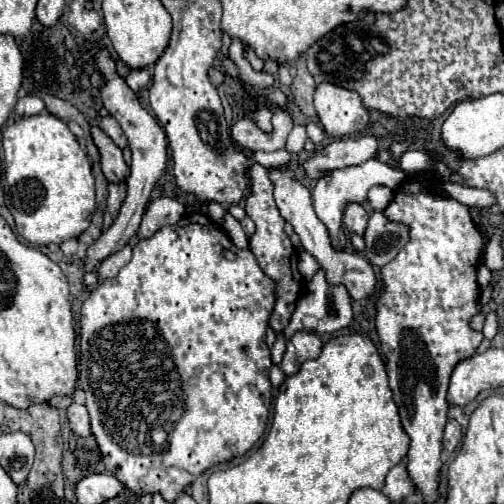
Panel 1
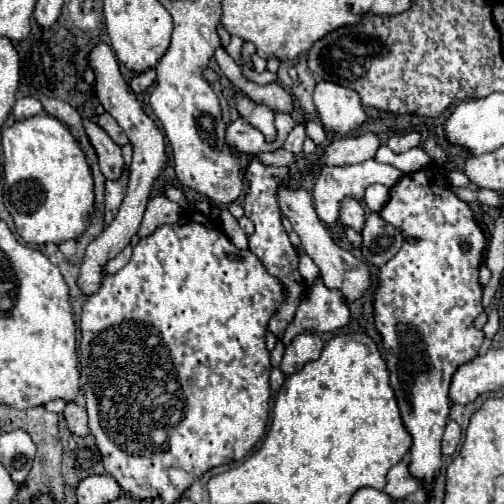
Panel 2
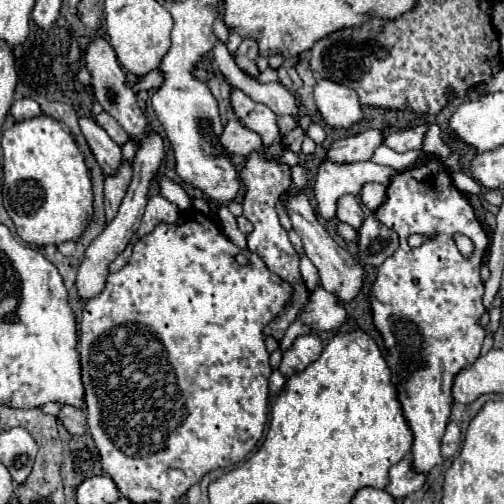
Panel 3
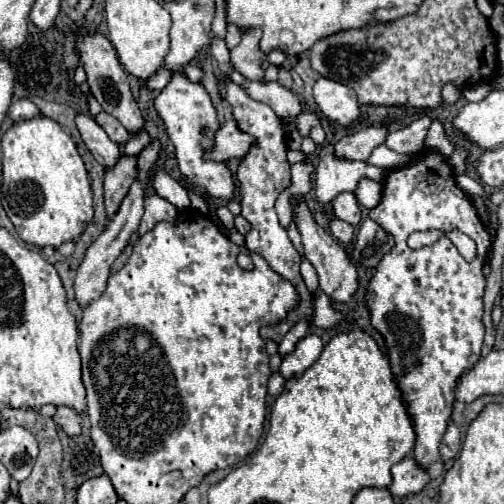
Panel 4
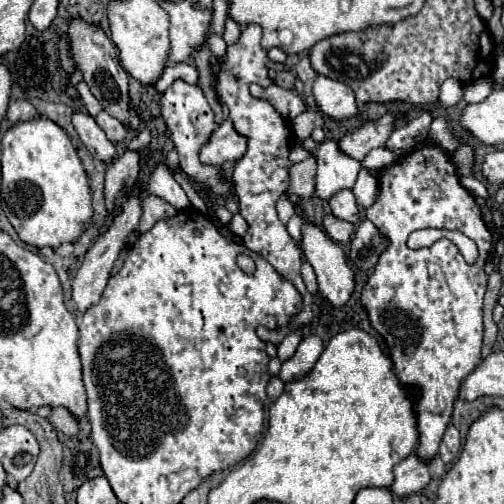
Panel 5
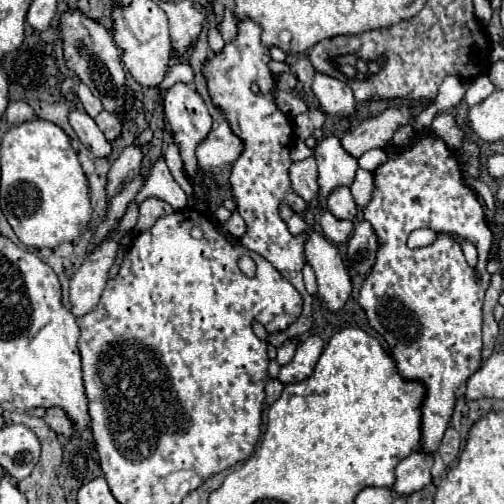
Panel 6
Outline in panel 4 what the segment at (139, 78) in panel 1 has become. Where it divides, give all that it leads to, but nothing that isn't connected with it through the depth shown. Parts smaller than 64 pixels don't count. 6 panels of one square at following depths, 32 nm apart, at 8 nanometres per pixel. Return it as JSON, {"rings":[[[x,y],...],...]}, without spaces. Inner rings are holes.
{"rings":[[[160,68],[158,72],[154,72],[142,86],[144,88],[148,88],[148,90],[162,90],[166,84],[168,84],[168,80],[170,80],[170,72],[166,70],[166,68]]]}

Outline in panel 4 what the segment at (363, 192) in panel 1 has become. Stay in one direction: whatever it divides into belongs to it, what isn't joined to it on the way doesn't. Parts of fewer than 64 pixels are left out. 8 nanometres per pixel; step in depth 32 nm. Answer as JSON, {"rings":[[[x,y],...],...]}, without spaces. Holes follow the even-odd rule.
{"rings":[[[332,144],[322,146],[320,164],[316,168],[316,182],[314,192],[316,200],[320,202],[324,214],[332,214],[332,202],[342,192],[354,192],[358,182],[368,178],[376,182],[384,182],[388,176],[388,168],[380,166],[366,166],[364,162],[352,160],[336,160],[332,156]]]}

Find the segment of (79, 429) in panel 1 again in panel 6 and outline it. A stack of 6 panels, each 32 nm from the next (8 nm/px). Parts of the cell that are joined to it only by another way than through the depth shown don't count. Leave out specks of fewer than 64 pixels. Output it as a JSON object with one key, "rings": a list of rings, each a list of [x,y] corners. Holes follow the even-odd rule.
{"rings":[[[48,408],[44,420],[48,420],[48,426],[50,426],[54,432],[58,432],[58,434],[62,434],[62,436],[66,436],[66,438],[70,438],[70,436],[76,432],[72,420],[68,418],[68,414],[66,414],[62,408]]]}

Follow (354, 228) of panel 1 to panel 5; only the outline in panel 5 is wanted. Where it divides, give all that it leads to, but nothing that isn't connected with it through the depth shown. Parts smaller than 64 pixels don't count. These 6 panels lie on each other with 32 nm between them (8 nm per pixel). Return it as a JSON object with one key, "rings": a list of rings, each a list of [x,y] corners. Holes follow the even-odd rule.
{"rings":[[[344,190],[344,192],[338,192],[336,196],[332,196],[330,208],[332,208],[332,214],[340,220],[346,220],[346,222],[352,222],[352,224],[360,222],[358,204],[356,204],[356,198],[350,190]]]}

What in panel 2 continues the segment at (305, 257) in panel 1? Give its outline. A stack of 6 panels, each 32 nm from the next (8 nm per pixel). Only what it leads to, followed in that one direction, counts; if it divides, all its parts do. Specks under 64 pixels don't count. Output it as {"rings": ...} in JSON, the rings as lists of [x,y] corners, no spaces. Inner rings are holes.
{"rings":[[[302,252],[300,254],[300,264],[298,264],[298,270],[300,270],[300,274],[302,274],[302,278],[306,280],[306,284],[312,284],[312,280],[318,276],[318,266],[314,264],[314,260],[306,254],[306,252]]]}

